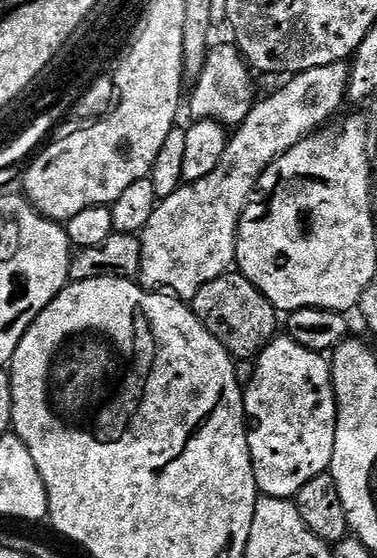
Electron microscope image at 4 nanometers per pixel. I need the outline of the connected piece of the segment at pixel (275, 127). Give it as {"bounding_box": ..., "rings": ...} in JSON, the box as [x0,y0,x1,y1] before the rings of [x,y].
{"bounding_box":[138,61,351,300],"rings":[[[342,61],[291,75],[281,90],[269,98],[261,97],[250,112],[250,116],[246,116],[244,123],[235,127],[225,148],[225,154],[214,172],[210,172],[205,179],[181,185],[179,190],[157,201],[154,216],[150,216],[146,228],[142,231],[142,268],[138,281],[145,290],[190,300],[203,286],[210,284],[210,280],[218,280],[218,276],[227,274],[233,269],[240,218],[256,193],[256,185],[260,183],[262,172],[266,172],[266,168],[275,158],[294,148],[294,144],[319,131],[327,123],[324,121],[334,117],[340,105],[345,105],[351,71],[351,65],[347,61]]]}

